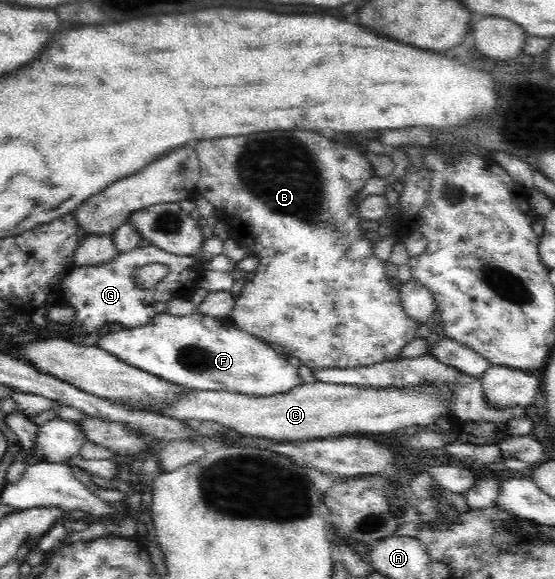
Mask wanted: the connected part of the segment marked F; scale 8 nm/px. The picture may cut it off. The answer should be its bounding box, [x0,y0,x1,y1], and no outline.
[95,310,303,397]

